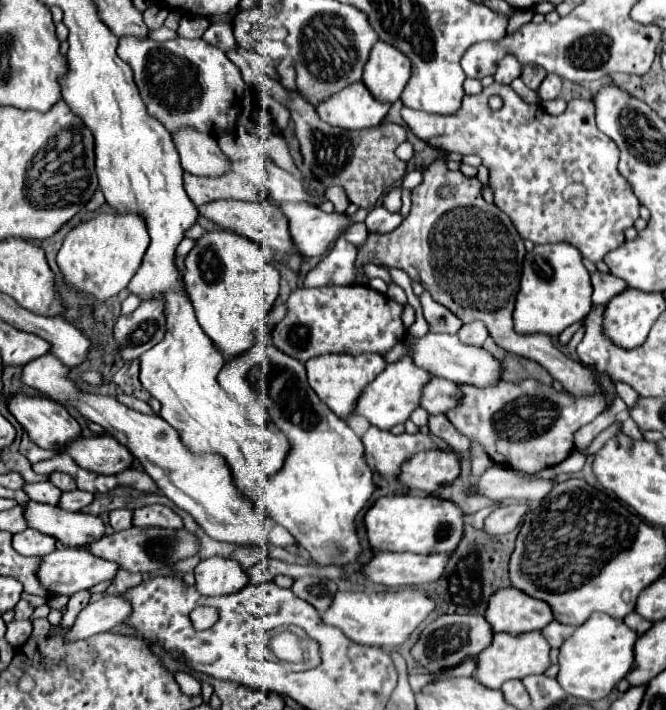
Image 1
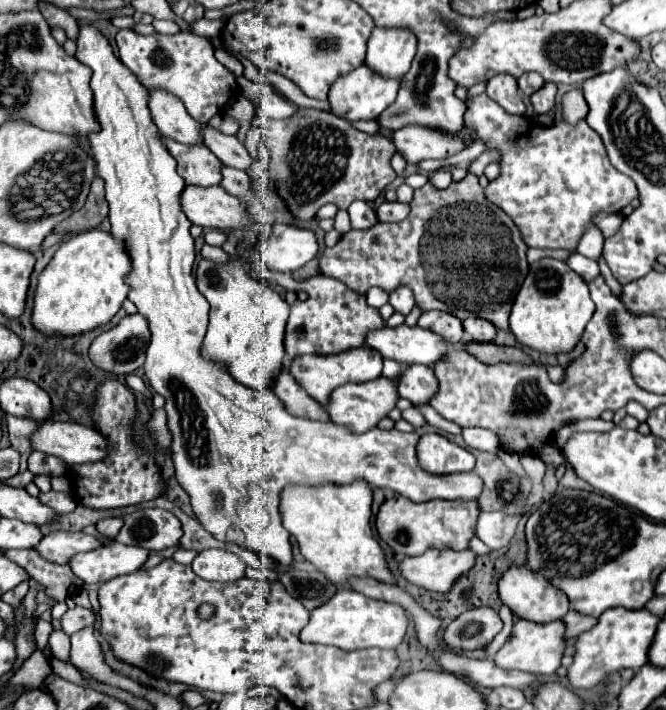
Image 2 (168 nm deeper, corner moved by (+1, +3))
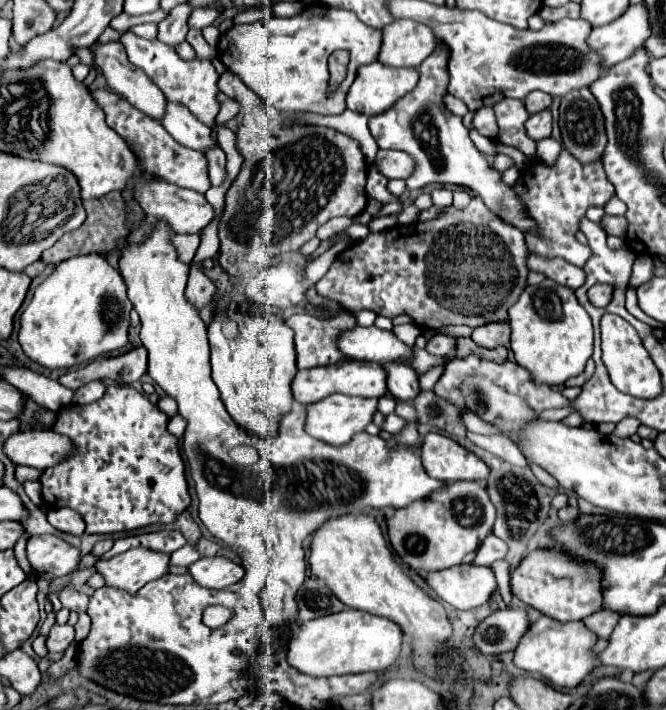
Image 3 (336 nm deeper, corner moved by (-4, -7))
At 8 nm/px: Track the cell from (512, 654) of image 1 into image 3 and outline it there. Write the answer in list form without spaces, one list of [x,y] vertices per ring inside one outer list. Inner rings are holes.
[[[542,616],[518,642],[514,650],[514,666],[524,672],[538,672],[548,682],[562,686],[562,688],[574,688],[582,682],[582,678],[594,668],[600,666],[596,656],[590,652],[596,642],[596,636],[582,624],[582,622],[556,622],[552,618]]]

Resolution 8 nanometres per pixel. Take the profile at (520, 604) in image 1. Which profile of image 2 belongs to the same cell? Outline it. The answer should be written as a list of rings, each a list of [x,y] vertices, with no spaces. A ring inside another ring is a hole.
[[[527,564],[509,566],[509,570],[505,570],[499,580],[499,596],[511,608],[513,614],[539,624],[559,620],[569,612],[569,600],[565,598],[565,594],[561,594],[561,590],[557,590],[541,572],[529,570]]]

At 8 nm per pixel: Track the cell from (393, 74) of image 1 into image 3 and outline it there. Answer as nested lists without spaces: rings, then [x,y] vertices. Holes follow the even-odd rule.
[[[396,20],[382,28],[378,62],[390,68],[420,68],[436,46],[430,28],[414,20]]]

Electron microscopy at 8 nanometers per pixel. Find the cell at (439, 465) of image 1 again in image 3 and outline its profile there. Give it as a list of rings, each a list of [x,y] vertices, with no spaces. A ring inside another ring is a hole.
[[[428,434],[420,446],[426,474],[442,482],[486,480],[488,466],[472,452],[442,434]]]

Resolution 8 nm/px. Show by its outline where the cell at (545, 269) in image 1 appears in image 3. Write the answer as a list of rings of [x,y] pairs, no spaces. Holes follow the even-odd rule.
[[[550,278],[522,292],[520,300],[510,308],[510,326],[516,362],[532,372],[534,380],[540,384],[564,384],[568,378],[578,376],[592,356],[594,328],[588,312],[582,308],[572,288]]]

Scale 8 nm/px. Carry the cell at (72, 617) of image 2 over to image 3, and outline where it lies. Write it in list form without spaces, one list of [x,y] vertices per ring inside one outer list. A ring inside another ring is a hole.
[[[64,624],[64,626],[54,626],[48,634],[46,646],[50,652],[64,652],[70,644],[74,642],[74,626]]]

